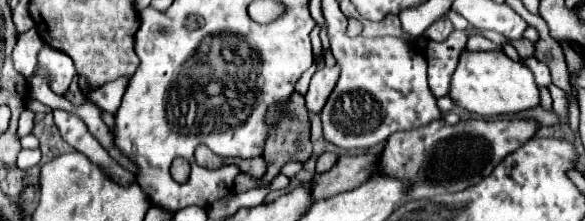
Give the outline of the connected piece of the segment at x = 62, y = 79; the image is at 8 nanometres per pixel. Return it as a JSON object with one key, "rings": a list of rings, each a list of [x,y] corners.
{"rings":[[[43,46],[39,52],[39,70],[45,70],[51,78],[51,90],[57,94],[65,94],[69,88],[73,76],[75,76],[75,66],[73,60],[59,50],[53,50],[51,46]]]}

